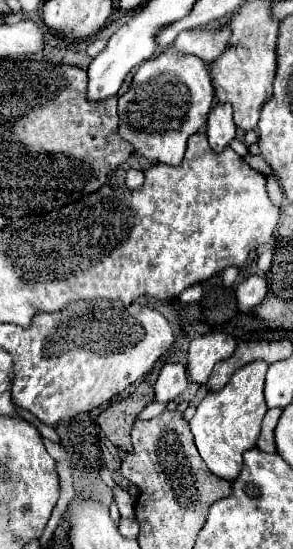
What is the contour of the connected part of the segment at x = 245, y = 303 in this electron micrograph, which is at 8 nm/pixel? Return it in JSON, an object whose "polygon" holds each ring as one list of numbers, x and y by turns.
{"polygon":[[255,274,244,277,236,290,238,309,241,312,253,310,264,300,268,290,265,277]]}

